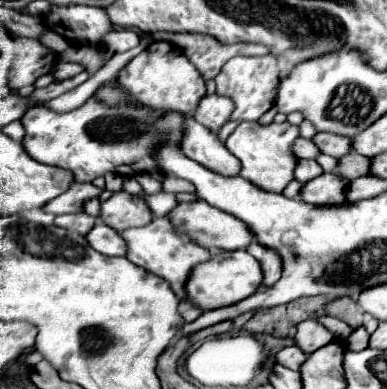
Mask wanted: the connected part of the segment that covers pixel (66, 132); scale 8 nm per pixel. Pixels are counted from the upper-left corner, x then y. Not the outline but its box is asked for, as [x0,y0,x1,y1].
[22,95,186,183]

